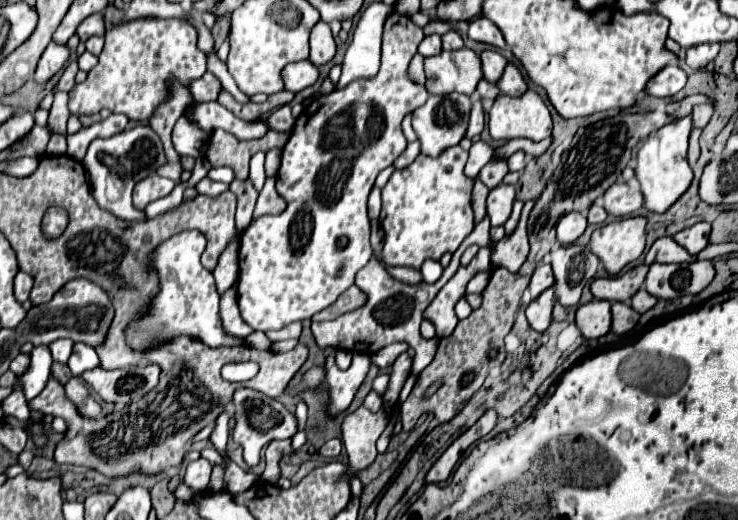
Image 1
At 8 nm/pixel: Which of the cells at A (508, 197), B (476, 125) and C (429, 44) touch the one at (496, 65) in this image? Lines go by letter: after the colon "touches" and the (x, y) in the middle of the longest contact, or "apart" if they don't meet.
A: apart
B: apart
C: apart

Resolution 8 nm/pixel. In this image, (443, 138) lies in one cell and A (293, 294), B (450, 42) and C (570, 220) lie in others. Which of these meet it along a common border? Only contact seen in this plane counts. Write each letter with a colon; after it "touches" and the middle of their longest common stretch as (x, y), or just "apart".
A: touches (421, 105)
B: apart
C: apart

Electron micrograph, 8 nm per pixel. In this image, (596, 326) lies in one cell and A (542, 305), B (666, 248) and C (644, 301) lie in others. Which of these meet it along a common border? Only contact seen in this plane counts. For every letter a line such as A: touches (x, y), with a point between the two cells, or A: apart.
A: apart
B: apart
C: apart

